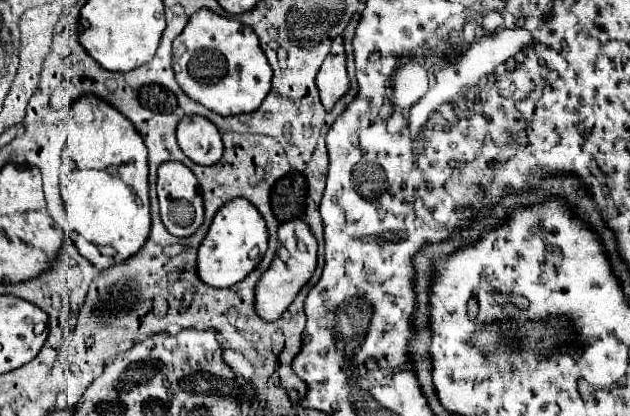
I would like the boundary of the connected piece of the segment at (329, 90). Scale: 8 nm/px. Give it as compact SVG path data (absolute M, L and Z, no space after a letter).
M335 38L329 56L323 60L317 78L315 78L321 104L325 110L331 110L333 104L349 90L349 78L345 68L345 50L343 50L343 38Z

